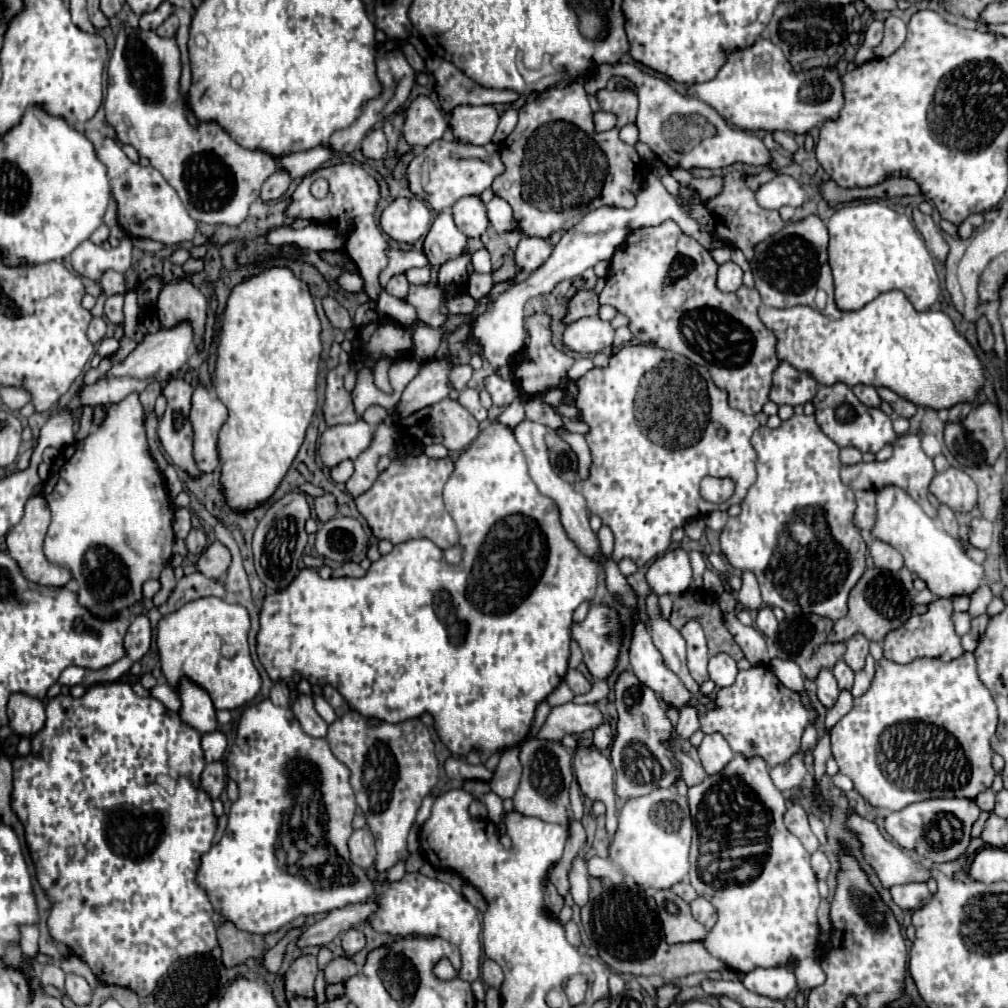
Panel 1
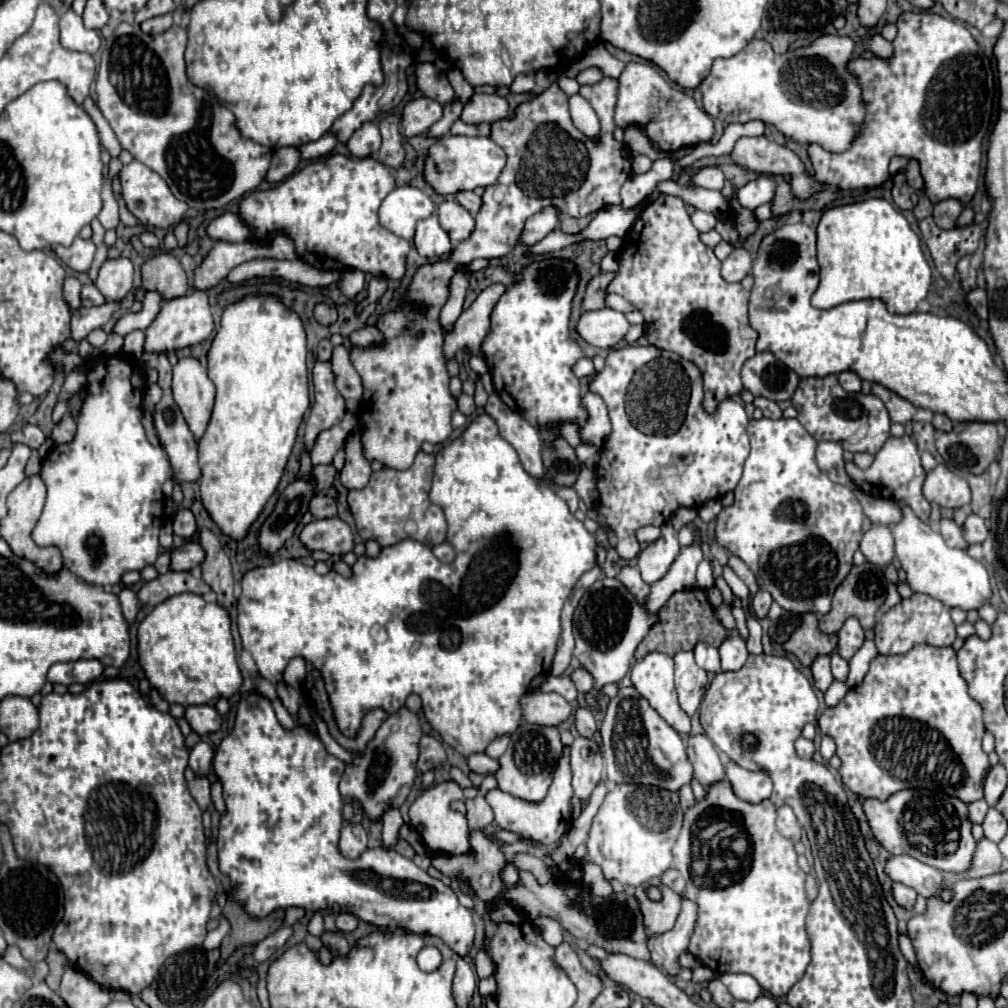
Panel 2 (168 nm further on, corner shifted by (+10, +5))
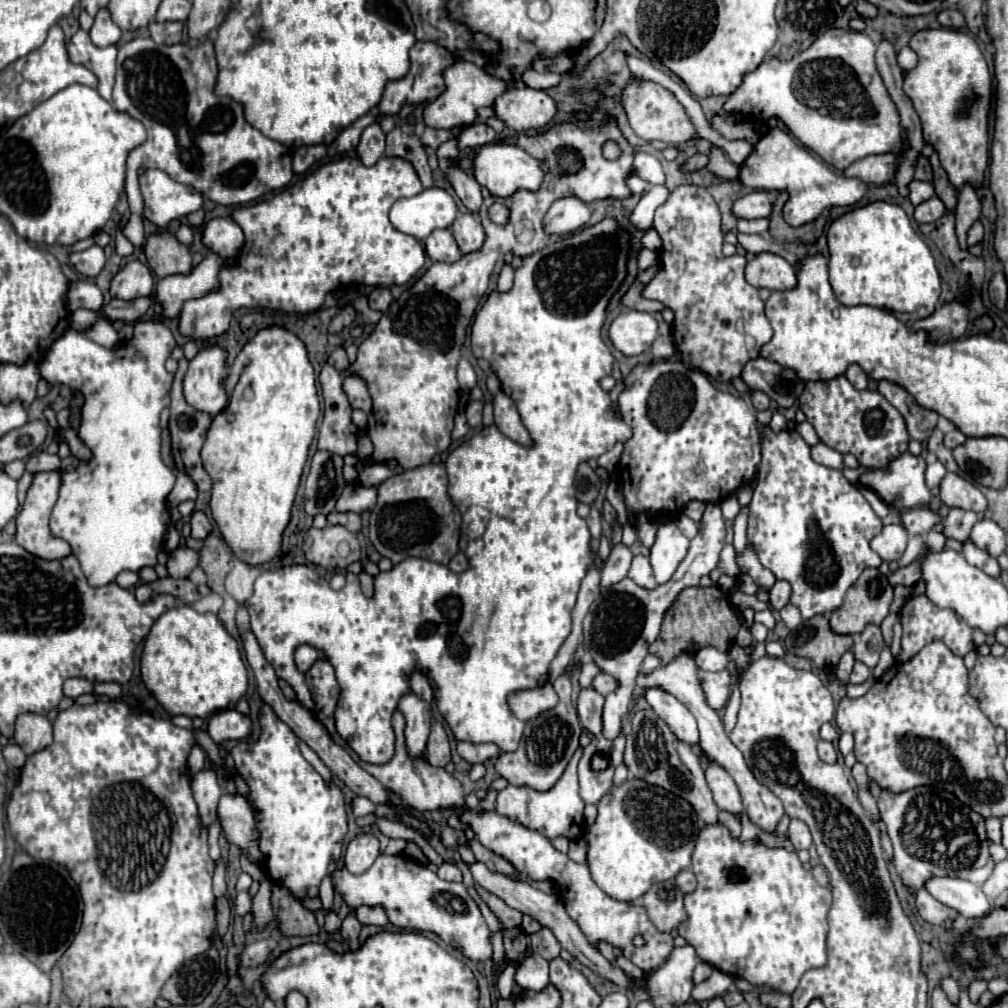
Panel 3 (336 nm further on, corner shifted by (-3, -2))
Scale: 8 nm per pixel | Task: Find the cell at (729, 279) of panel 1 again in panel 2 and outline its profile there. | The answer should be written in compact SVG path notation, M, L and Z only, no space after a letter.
M736 247L724 261L722 261L722 277L728 283L742 281L752 269L752 257L744 247Z

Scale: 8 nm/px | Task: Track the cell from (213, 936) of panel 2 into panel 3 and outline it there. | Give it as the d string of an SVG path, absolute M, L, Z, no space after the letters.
M241 890L235 898L235 914L251 912L251 902L253 902L253 896L249 894L249 890Z

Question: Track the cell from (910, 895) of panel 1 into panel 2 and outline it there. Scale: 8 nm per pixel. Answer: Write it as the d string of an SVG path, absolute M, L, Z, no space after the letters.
M892 883L892 895L894 895L894 901L904 909L912 909L916 901L916 891L902 883Z

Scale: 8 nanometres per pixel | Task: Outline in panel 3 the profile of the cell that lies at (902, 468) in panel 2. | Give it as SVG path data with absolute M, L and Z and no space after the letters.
M909 452L895 458L887 470L861 474L859 482L877 492L889 508L897 510L925 506L931 498L925 484L925 460Z

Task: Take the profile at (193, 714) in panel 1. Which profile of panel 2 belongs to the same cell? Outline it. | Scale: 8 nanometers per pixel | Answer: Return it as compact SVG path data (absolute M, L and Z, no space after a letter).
M190 705L184 713L186 721L190 723L190 727L198 733L198 735L208 735L220 729L222 725L222 717L218 715L218 711L210 705Z

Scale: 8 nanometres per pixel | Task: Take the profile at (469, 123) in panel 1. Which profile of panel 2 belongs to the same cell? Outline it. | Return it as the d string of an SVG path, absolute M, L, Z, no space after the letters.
M474 93L470 101L462 109L462 121L468 125L478 123L494 123L498 119L508 117L508 103L498 95L486 95L486 93Z

